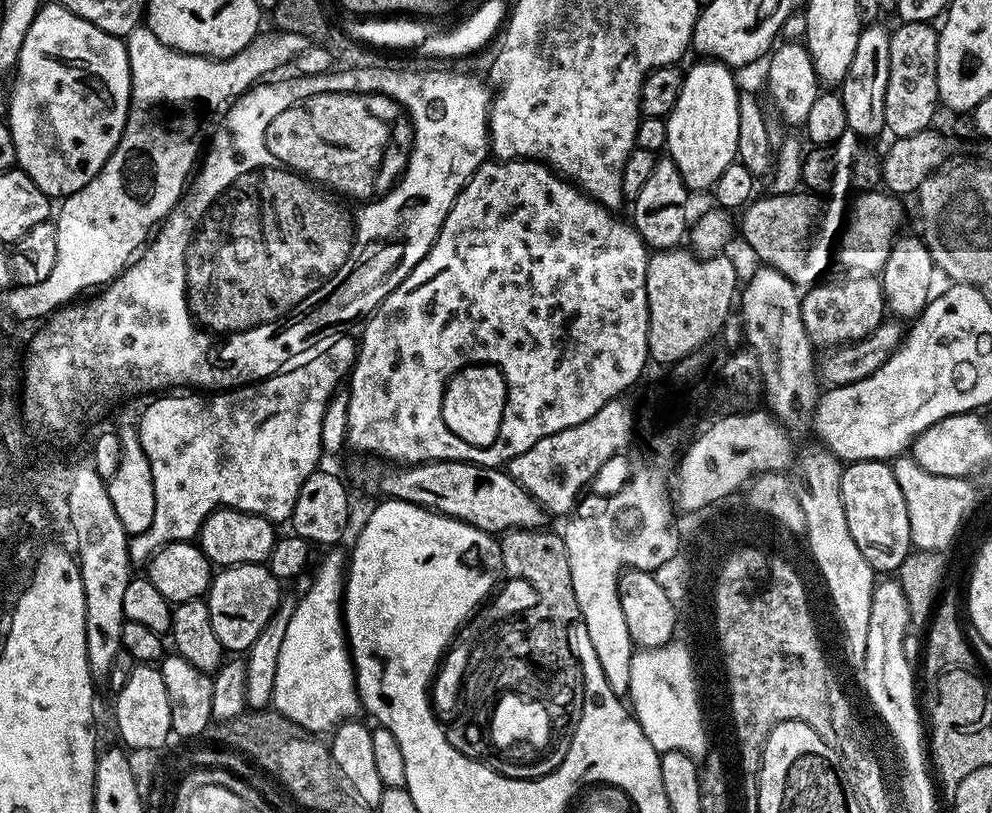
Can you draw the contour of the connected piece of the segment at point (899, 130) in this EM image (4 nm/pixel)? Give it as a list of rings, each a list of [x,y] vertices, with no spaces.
[[[900,22],[897,28],[891,29],[890,42],[890,70],[886,78],[886,118],[884,127],[893,137],[909,136],[919,132],[929,131],[933,127],[932,119],[936,116],[936,108],[941,107],[938,94],[938,74],[936,73],[936,59],[938,58],[938,32],[928,22]]]

